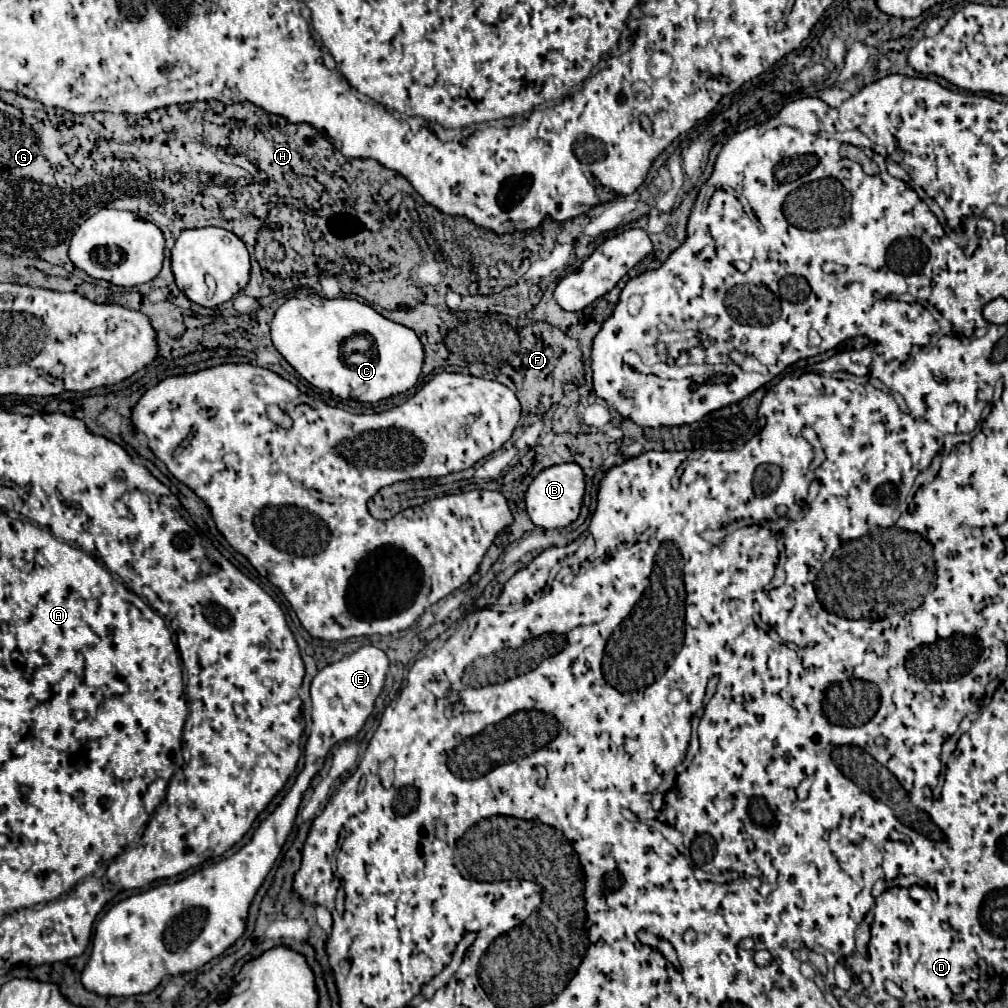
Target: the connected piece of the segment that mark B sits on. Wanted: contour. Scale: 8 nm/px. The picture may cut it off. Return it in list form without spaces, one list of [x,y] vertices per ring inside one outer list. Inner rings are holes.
[[[556,464],[542,470],[526,490],[526,510],[530,520],[540,528],[564,528],[572,524],[582,506],[584,474],[578,464]]]

